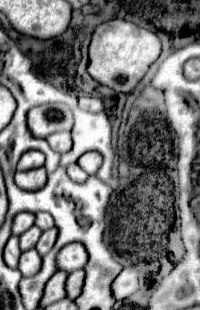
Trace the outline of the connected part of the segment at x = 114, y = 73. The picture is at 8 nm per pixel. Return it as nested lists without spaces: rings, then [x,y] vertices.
[[[109,20],[95,28],[89,44],[89,74],[103,86],[109,86],[117,92],[129,94],[137,82],[145,76],[149,66],[159,58],[161,42],[151,32],[127,20]]]

